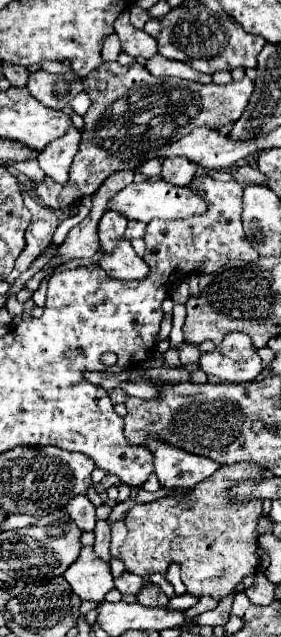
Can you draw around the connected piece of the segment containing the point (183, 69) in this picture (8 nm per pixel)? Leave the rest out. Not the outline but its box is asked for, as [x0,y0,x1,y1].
[145,55,211,83]

